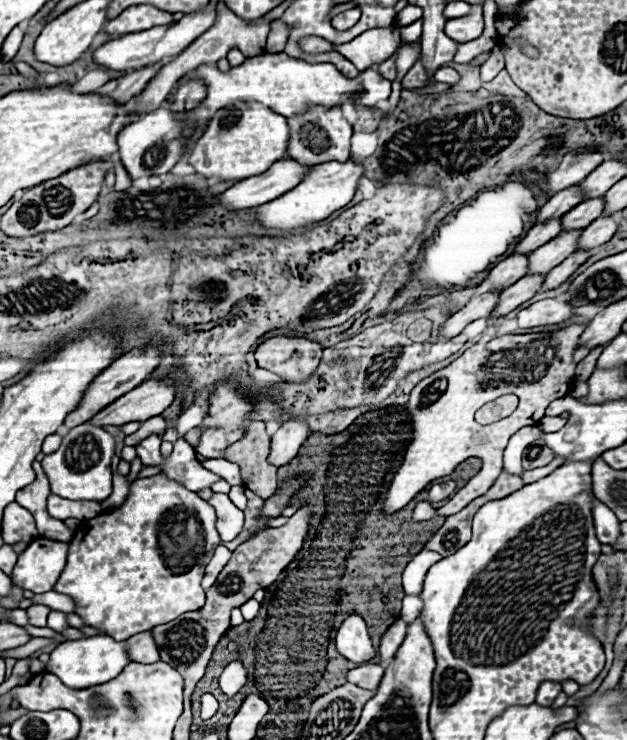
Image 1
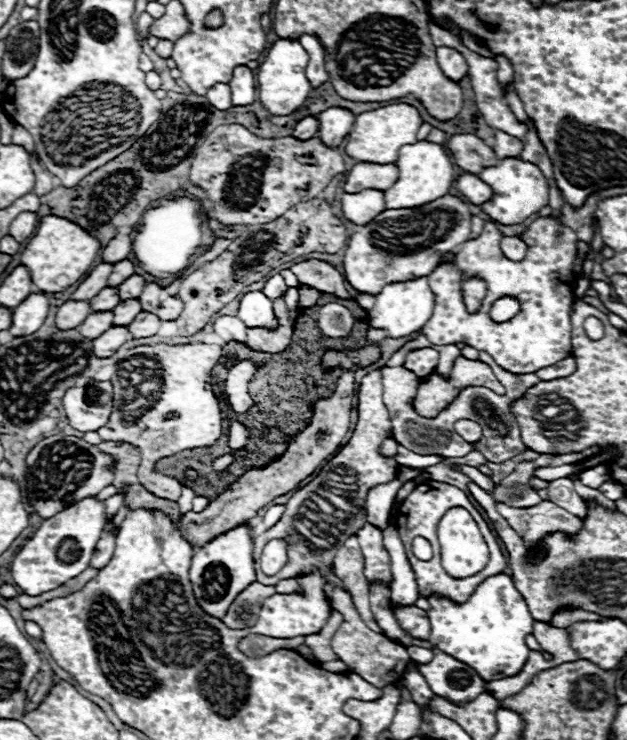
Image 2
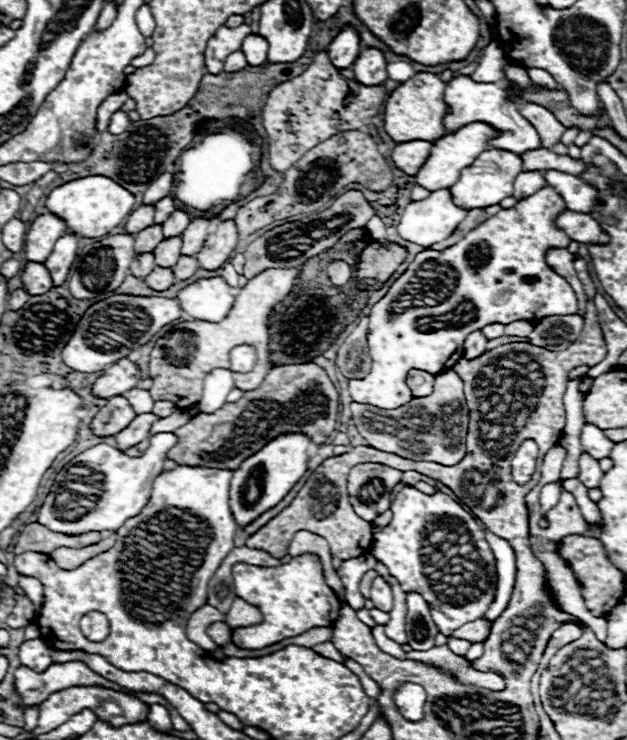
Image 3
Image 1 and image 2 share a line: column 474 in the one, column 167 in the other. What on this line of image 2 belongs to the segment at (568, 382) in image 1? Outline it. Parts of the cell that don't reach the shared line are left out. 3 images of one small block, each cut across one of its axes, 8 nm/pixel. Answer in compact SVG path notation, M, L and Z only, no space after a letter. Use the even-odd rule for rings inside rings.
M154 344L140 346L132 354L130 366L124 374L116 374L114 410L104 428L98 430L102 440L130 442L142 450L142 464L138 468L138 482L152 494L168 500L178 500L182 482L154 470L160 458L174 456L188 448L212 446L222 434L220 400L212 390L210 374L222 356L218 344ZM126 380L126 382L122 382ZM122 402L126 406L122 406ZM166 412L178 412L176 420L164 420Z

